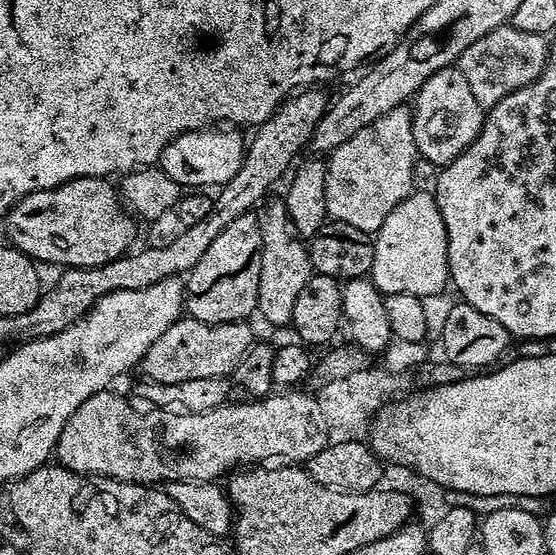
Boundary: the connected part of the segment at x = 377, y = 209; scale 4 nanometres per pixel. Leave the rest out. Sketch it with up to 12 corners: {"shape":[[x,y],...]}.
{"shape":[[412,109],[327,157],[333,221],[374,234],[412,195]]}

